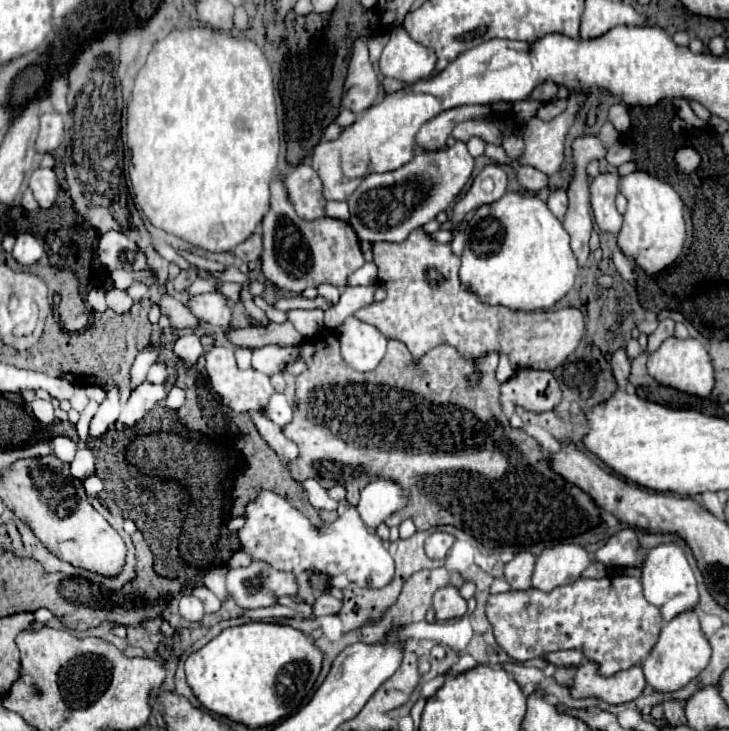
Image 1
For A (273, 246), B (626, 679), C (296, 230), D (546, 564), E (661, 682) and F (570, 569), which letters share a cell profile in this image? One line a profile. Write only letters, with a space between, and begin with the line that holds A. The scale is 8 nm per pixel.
A C
B
D F
E

